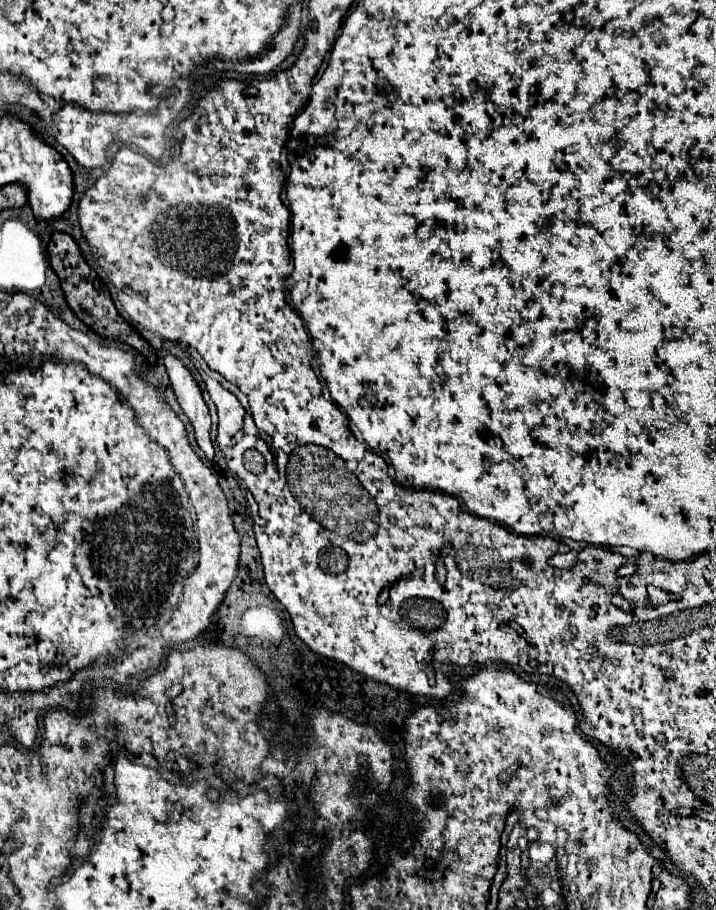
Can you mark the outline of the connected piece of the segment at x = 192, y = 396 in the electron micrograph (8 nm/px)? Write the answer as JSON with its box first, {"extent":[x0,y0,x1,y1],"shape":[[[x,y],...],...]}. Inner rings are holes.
{"extent":[163,351,215,461],"shape":[[[163,351],[163,361],[165,361],[165,367],[167,367],[171,387],[177,395],[177,401],[183,407],[185,415],[189,417],[189,421],[195,429],[197,445],[201,447],[205,457],[209,461],[213,461],[215,459],[215,449],[213,449],[213,443],[211,443],[211,437],[209,437],[211,417],[209,417],[209,409],[203,401],[201,389],[199,389],[195,377],[191,375],[191,371],[177,357],[173,357],[169,351]]]}

